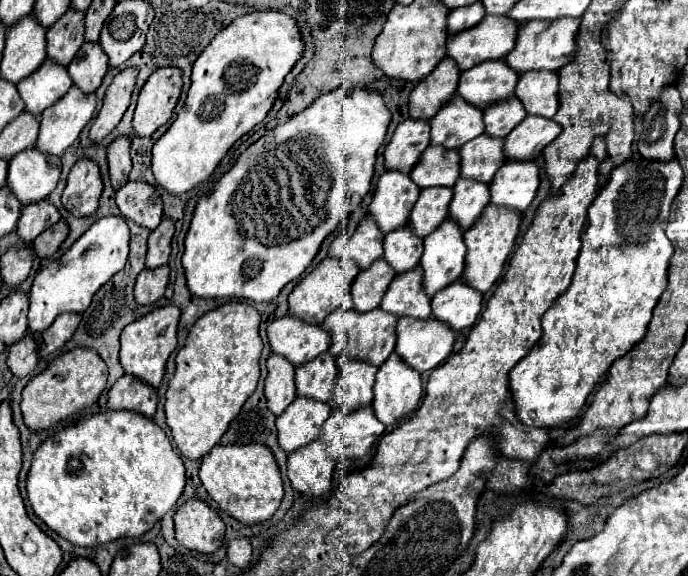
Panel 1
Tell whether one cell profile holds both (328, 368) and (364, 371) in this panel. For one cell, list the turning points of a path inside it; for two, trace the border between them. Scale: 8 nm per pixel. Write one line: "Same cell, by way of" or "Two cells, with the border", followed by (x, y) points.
Two cells, with the border (330, 404), (332, 394), (336, 390), (336, 382), (338, 382), (338, 362), (336, 362), (338, 355)

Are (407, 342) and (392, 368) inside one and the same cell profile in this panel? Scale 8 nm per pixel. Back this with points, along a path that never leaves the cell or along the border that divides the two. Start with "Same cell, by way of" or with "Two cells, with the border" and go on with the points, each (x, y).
Two cells, with the border (395, 351), (400, 355), (401, 361), (407, 362), (410, 366), (412, 366), (413, 369), (416, 369), (418, 370), (418, 372), (421, 373)

